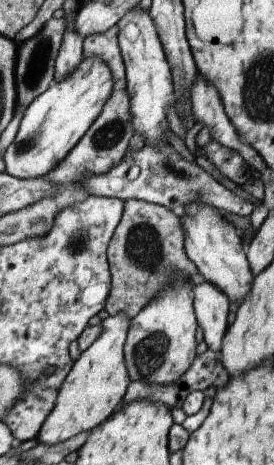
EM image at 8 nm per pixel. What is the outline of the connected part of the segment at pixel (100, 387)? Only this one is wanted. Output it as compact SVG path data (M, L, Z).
M117 313L103 319L99 326L102 327L101 334L80 354L71 373L64 380L63 388L56 398L56 406L41 427L37 438L39 443L55 445L69 440L75 434L95 429L107 421L121 404L132 382L124 357L124 344L131 328L131 319L125 313Z

